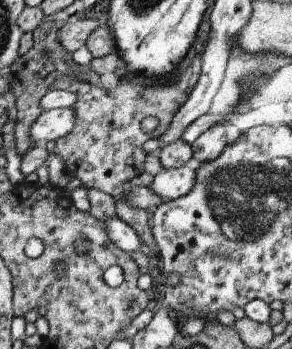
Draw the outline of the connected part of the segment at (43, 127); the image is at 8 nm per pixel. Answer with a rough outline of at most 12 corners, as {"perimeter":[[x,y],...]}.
{"perimeter":[[73,108],[41,113],[31,138],[44,145],[67,136],[76,123]]}

